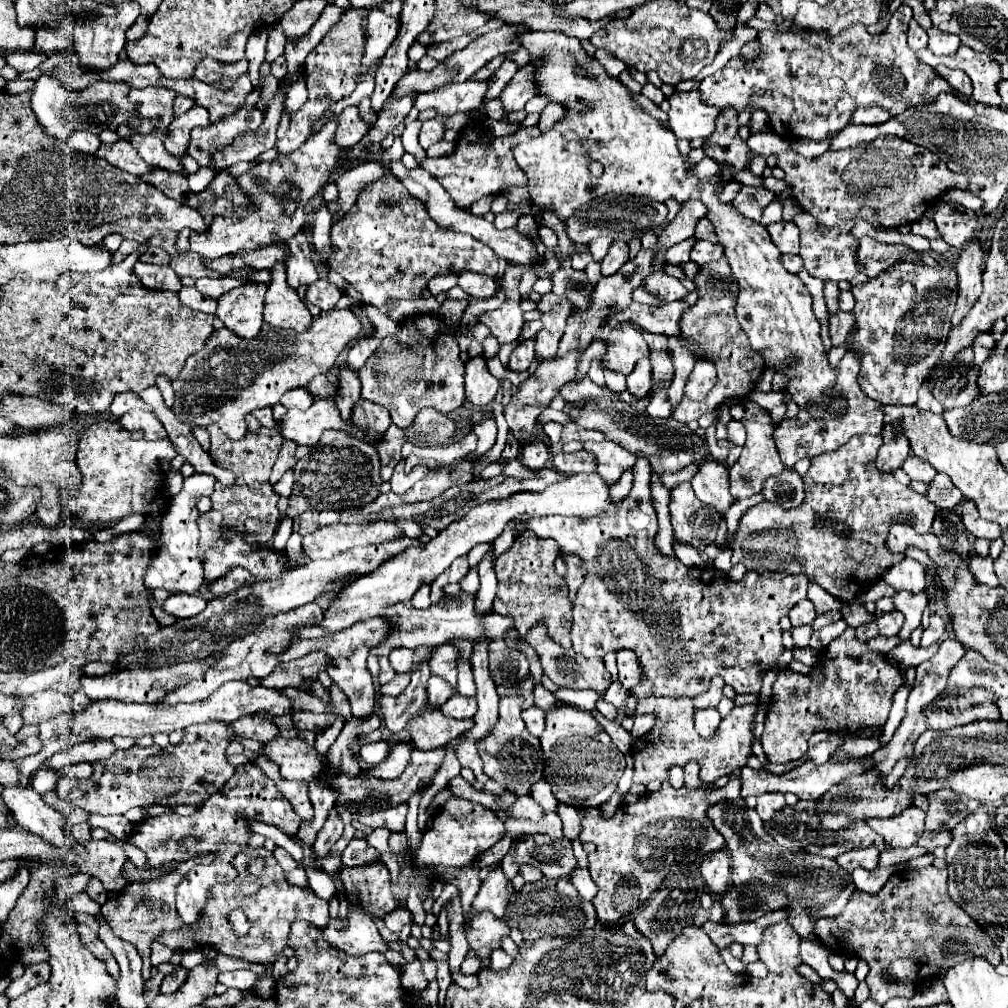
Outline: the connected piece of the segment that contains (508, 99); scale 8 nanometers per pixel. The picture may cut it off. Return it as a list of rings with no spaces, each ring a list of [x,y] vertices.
[[[522,67],[500,93],[502,109],[506,113],[520,111],[520,109],[524,109],[526,101],[530,101],[534,97],[534,93],[536,93],[536,85],[532,81],[532,67]]]

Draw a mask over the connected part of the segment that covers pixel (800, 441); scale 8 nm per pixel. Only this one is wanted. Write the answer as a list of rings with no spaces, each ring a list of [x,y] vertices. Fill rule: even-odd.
[[[846,355],[838,365],[836,365],[836,381],[834,381],[834,391],[846,395],[846,415],[842,415],[842,419],[830,419],[830,415],[822,415],[822,419],[810,419],[810,413],[806,411],[806,407],[800,409],[798,417],[794,419],[784,419],[780,421],[774,439],[776,439],[776,447],[780,451],[780,459],[786,467],[792,467],[798,459],[808,457],[814,459],[822,453],[834,451],[840,445],[848,443],[852,435],[856,433],[870,433],[870,435],[880,435],[882,427],[884,427],[884,415],[882,415],[882,405],[880,402],[870,399],[868,395],[854,395],[854,363],[852,359]]]

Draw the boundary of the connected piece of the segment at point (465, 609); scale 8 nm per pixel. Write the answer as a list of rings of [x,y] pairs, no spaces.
[[[460,591],[458,597],[448,597],[448,603],[440,603],[440,605],[430,605],[428,609],[416,609],[404,603],[398,603],[394,607],[388,607],[380,613],[382,617],[390,617],[396,623],[396,629],[392,631],[392,635],[372,651],[372,655],[378,657],[388,657],[390,651],[398,649],[398,647],[406,647],[406,649],[414,649],[418,645],[426,645],[426,647],[438,647],[442,643],[446,643],[448,639],[454,637],[462,637],[462,639],[474,639],[482,633],[486,633],[486,637],[490,639],[504,639],[506,629],[514,627],[510,617],[502,617],[498,613],[488,613],[484,617],[478,617],[474,613],[474,595],[468,595],[464,591]]]

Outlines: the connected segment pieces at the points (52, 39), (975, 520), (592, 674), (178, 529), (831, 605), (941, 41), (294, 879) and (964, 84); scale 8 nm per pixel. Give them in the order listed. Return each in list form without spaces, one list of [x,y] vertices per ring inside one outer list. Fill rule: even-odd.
[[[68,15],[60,29],[48,31],[48,29],[36,29],[36,47],[34,51],[52,55],[60,51],[68,51],[74,47],[74,17]]]
[[[964,501],[964,505],[962,505],[962,521],[964,521],[966,529],[974,537],[982,537],[982,539],[988,539],[988,541],[998,539],[998,529],[1000,527],[996,523],[990,523],[990,521],[980,519],[974,503],[970,503],[970,501]]]
[[[534,627],[534,629],[526,635],[524,641],[530,643],[530,645],[536,649],[536,653],[540,655],[544,673],[546,673],[556,685],[560,685],[560,687],[564,687],[564,689],[592,689],[592,691],[596,691],[600,697],[604,697],[604,693],[608,691],[608,687],[610,687],[610,683],[612,683],[612,677],[610,677],[610,673],[606,671],[602,659],[588,659],[588,657],[584,657],[584,655],[580,655],[580,653],[576,653],[576,651],[572,651],[572,649],[560,647],[556,641],[552,641],[552,639],[546,635],[546,629],[544,629],[544,627]]]
[[[194,473],[184,479],[184,487],[178,495],[172,497],[168,513],[162,517],[162,529],[158,535],[158,555],[152,555],[148,567],[146,567],[146,577],[144,583],[150,589],[168,589],[170,593],[194,593],[202,581],[204,581],[204,569],[202,563],[198,561],[198,509],[196,501],[202,495],[210,495],[214,489],[214,477],[204,475],[204,473]]]
[[[810,581],[810,585],[808,585],[808,599],[814,603],[816,613],[842,609],[842,603],[838,603],[838,599],[834,599],[834,595],[830,595],[826,589],[818,587],[814,581]]]
[[[936,27],[928,29],[928,49],[934,53],[934,55],[956,55],[958,47],[960,47],[960,39],[956,35],[950,35],[946,31],[938,31]]]
[[[297,867],[285,874],[286,879],[293,885],[307,886],[308,879],[303,867]]]
[[[938,69],[938,75],[950,83],[950,87],[966,97],[972,95],[972,83],[966,73],[962,71],[952,71],[952,69]]]

